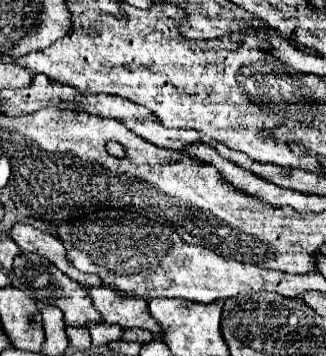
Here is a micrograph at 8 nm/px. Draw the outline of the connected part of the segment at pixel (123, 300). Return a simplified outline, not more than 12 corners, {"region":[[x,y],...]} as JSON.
{"region":[[106,285],[86,291],[106,323],[160,335],[142,297]]}

